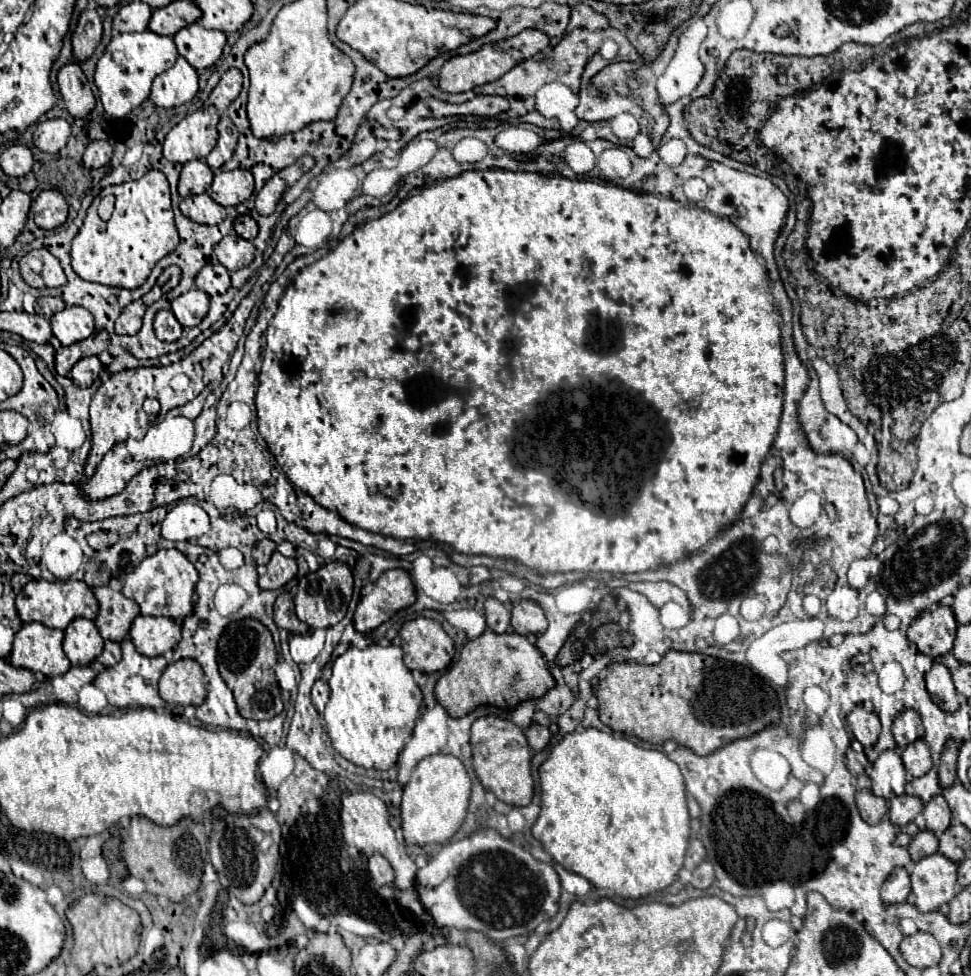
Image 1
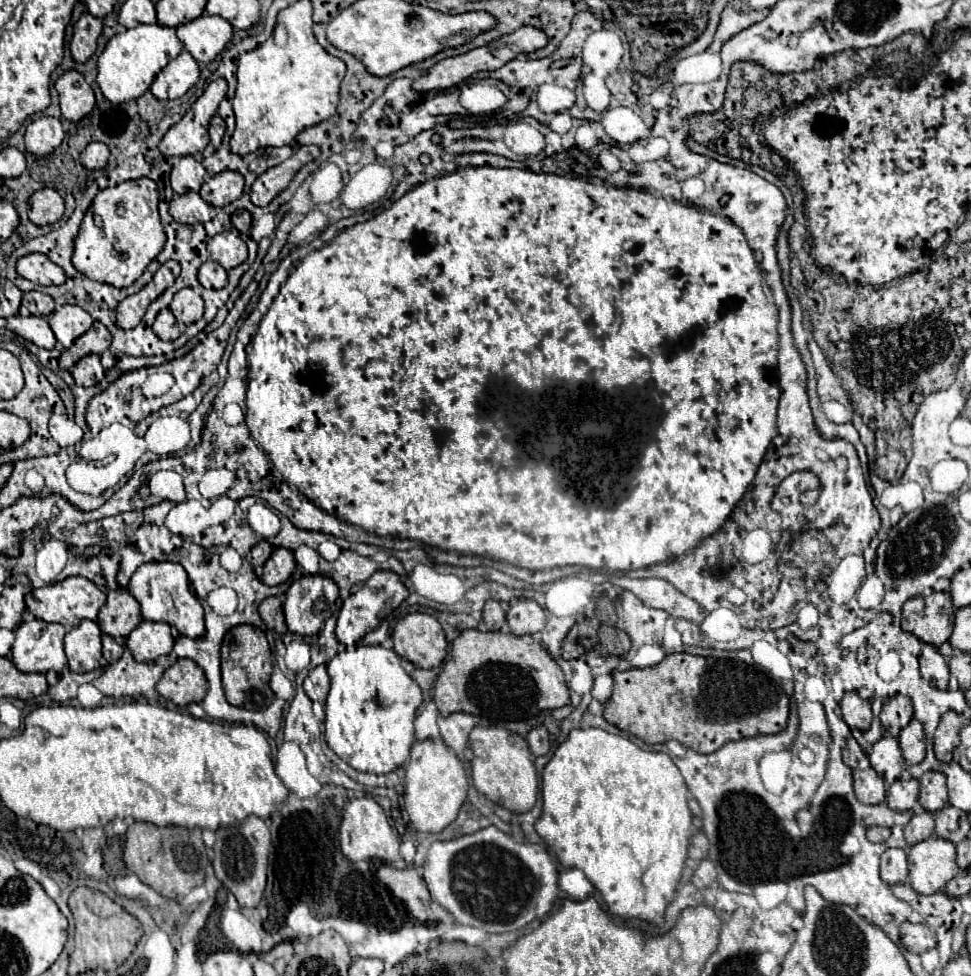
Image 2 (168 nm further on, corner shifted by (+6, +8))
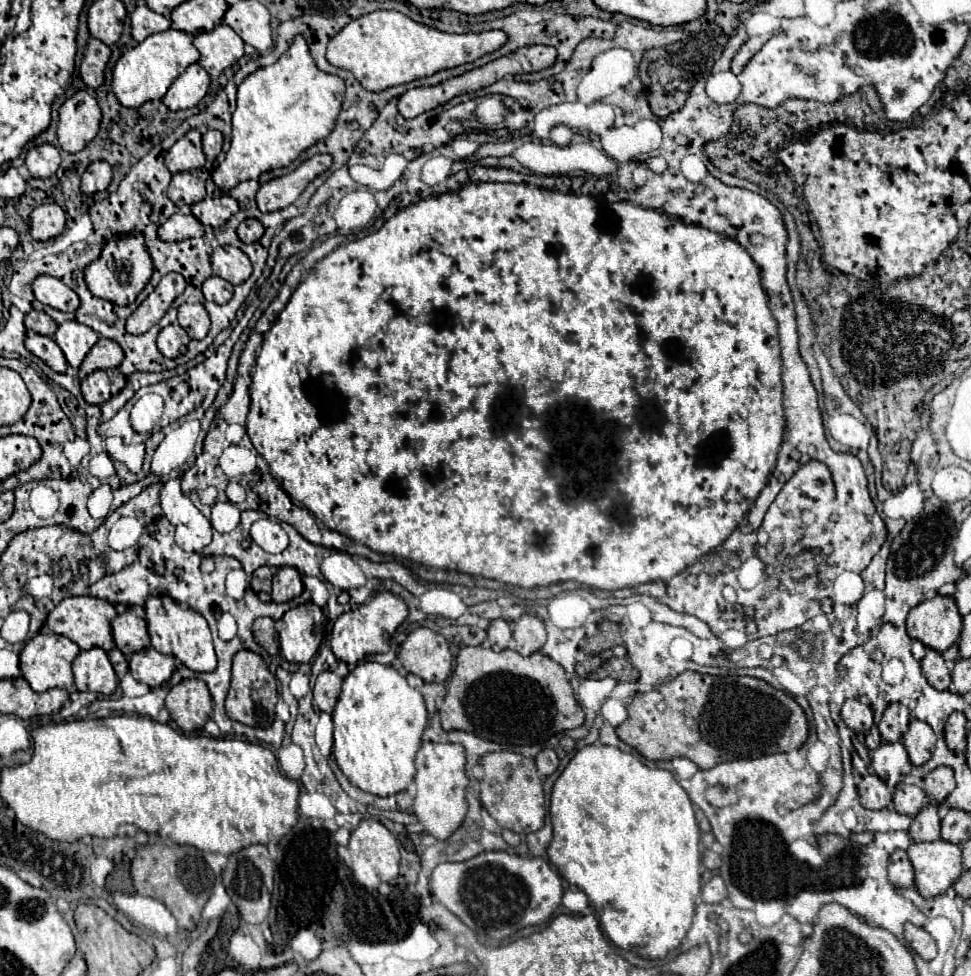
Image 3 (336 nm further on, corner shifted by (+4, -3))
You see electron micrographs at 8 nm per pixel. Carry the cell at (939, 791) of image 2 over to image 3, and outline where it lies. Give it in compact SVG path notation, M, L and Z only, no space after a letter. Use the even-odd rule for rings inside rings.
M947 766L935 768L923 778L923 790L929 796L929 802L935 806L943 804L945 798L953 792L953 788L955 788L955 778L953 778L951 768Z

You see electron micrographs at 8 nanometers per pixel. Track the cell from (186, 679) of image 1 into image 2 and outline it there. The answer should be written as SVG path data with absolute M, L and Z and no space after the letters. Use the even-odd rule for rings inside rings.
M177 659L157 683L159 695L173 701L179 707L189 703L201 703L207 693L207 679L203 669L191 659Z

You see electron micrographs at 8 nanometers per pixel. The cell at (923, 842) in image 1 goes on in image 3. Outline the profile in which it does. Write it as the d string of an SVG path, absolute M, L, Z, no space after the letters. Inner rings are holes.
M927 804L915 818L909 828L909 836L913 842L933 842L939 840L939 816L933 804Z

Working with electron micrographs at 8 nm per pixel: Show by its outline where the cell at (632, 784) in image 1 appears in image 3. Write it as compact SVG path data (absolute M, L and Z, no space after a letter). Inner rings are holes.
M591 744L591 746L583 746L581 750L577 750L577 754L571 758L571 762L565 766L565 770L561 772L561 776L555 780L553 784L553 792L551 792L551 804L549 804L549 814L551 814L551 822L553 822L553 840L547 848L547 856L551 860L551 864L559 870L559 874L573 886L577 886L579 890L583 890L589 898L589 902L593 904L597 918L601 922L603 932L611 938L611 942L619 948L625 950L633 950L635 954L643 956L643 958L665 958L667 952L675 950L681 940L685 938L691 920L693 920L693 910L695 910L695 902L693 898L699 894L699 878L701 878L701 832L695 820L695 812L693 812L693 804L687 796L687 792L683 792L681 784L675 780L675 776L669 770L661 770L661 768L647 768L641 760L637 760L633 754L623 752L619 748L613 746L605 746L605 744Z

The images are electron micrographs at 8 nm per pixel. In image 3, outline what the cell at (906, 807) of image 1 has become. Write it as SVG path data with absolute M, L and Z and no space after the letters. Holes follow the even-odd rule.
M905 782L897 784L895 794L893 794L893 808L899 814L917 816L921 812L921 808L927 804L929 804L929 800L927 800L927 794L923 788L919 788L915 784L905 784Z

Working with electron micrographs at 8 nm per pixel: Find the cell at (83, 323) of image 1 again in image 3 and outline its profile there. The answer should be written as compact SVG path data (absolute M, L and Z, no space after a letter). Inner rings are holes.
M67 320L63 324L59 324L57 332L55 332L55 342L59 344L59 348L63 350L67 362L77 370L85 358L85 354L91 350L91 346L97 342L97 334L75 320Z

